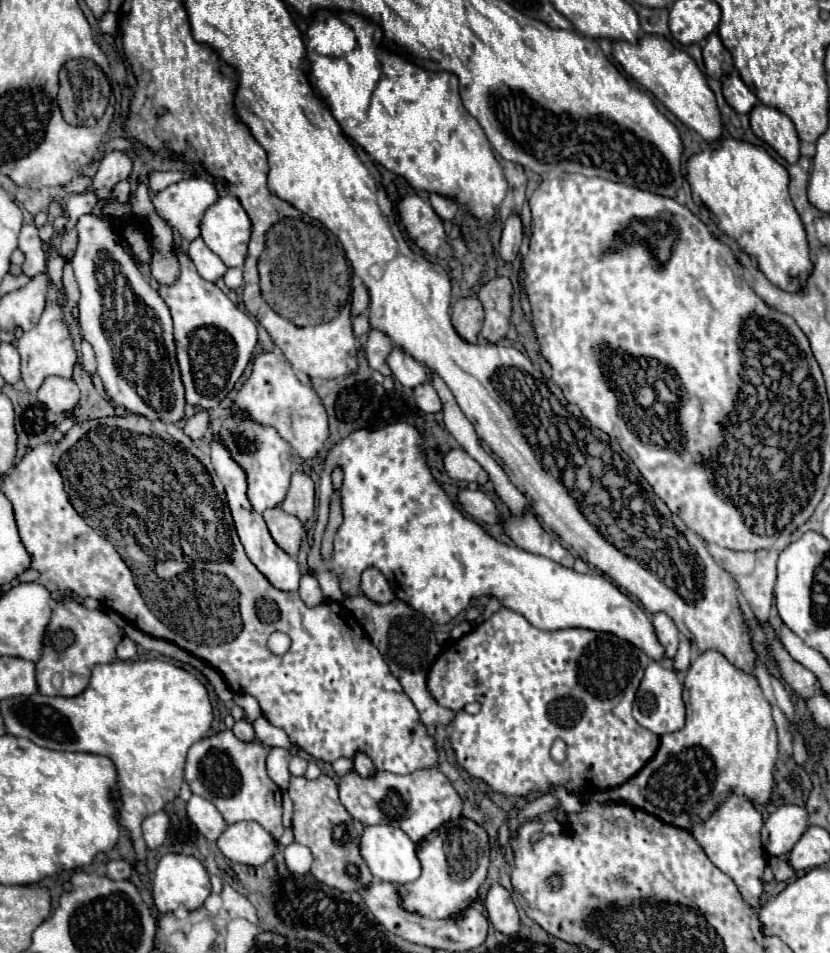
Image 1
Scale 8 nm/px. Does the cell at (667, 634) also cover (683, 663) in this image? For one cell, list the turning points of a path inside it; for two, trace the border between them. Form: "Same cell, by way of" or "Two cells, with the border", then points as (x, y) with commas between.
Two cells, with the border (670, 663), (676, 656), (680, 642), (680, 635)

